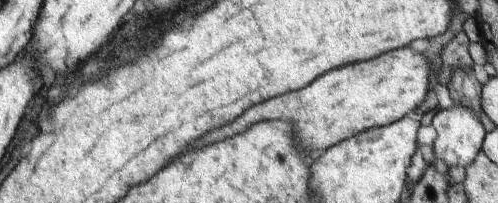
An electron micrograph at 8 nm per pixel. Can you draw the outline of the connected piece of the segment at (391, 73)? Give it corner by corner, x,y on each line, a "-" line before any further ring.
408,46
362,62
332,69
319,76
306,88
290,91
255,104
229,124
215,128
201,139
195,140
183,153
236,136
245,132
253,124
281,120
292,123
298,145
309,153
309,160
312,160
326,149
355,134
389,125
407,114
413,114
415,108
432,94
429,86
431,80
429,70
429,63
423,53
415,52

